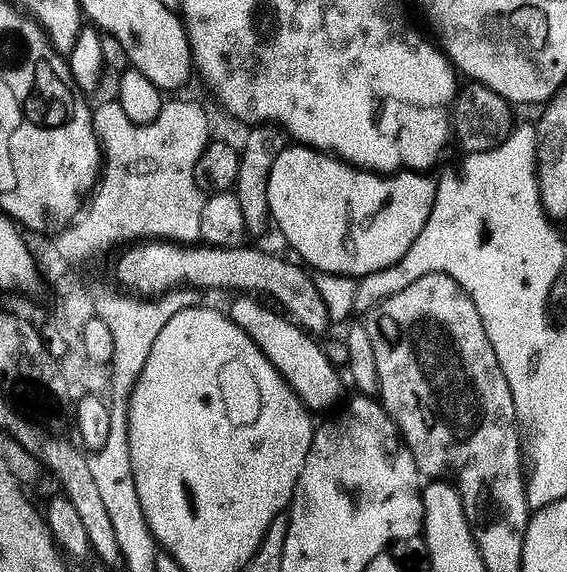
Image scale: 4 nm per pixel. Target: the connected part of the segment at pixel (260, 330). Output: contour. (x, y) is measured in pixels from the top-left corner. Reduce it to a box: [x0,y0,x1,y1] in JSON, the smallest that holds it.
[228,294,340,412]

